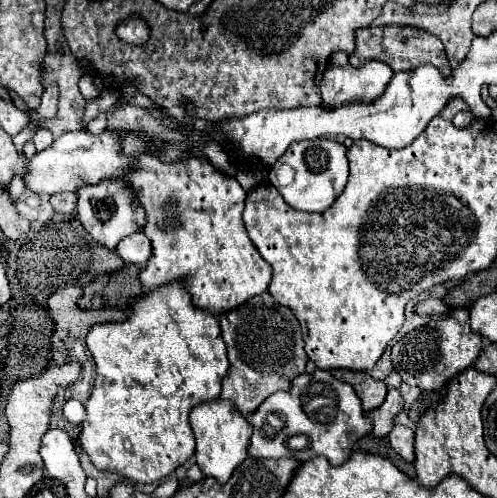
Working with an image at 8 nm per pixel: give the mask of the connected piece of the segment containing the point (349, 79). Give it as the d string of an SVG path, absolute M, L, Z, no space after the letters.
M369 61L361 67L329 65L321 81L323 107L333 109L349 101L373 101L385 91L391 77L393 71L381 61Z

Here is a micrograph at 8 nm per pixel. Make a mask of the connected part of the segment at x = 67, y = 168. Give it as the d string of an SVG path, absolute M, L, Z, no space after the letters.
M105 129L101 135L91 135L89 131L71 131L55 139L55 143L37 153L29 161L29 173L25 175L25 185L33 193L61 193L77 191L79 185L97 185L103 179L123 179L135 167L135 155L125 155L121 137L117 131Z

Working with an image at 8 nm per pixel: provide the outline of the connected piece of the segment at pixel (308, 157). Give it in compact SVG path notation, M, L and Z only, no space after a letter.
M321 137L313 141L291 143L285 155L279 157L279 161L271 167L269 183L277 187L277 191L293 209L321 213L329 209L333 201L341 195L341 191L347 185L347 177L349 177L349 165L345 157L345 145Z

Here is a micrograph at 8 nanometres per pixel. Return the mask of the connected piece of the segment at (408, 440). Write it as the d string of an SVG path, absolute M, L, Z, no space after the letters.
M395 425L391 435L389 435L389 443L391 447L409 463L415 461L415 451L413 451L413 439L415 439L415 433L413 429L409 427L403 427L403 425Z

